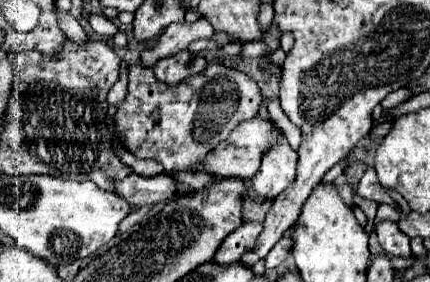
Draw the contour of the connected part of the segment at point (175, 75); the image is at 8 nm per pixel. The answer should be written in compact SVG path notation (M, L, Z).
M179 51L177 55L159 61L153 67L153 75L157 81L173 87L173 85L179 85L181 81L185 81L187 77L201 73L205 67L207 67L207 61L203 57L197 57L189 51Z

